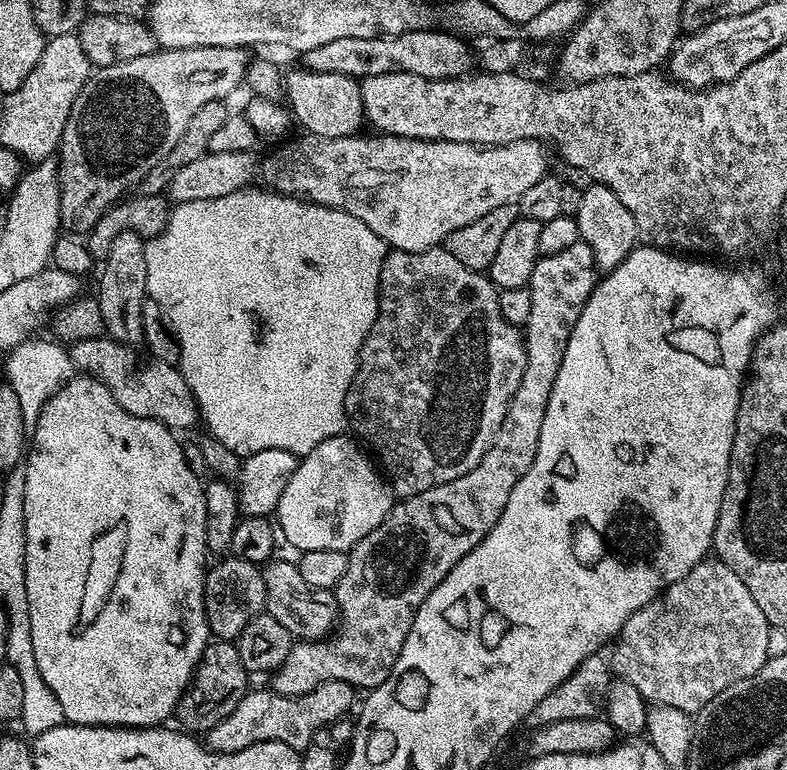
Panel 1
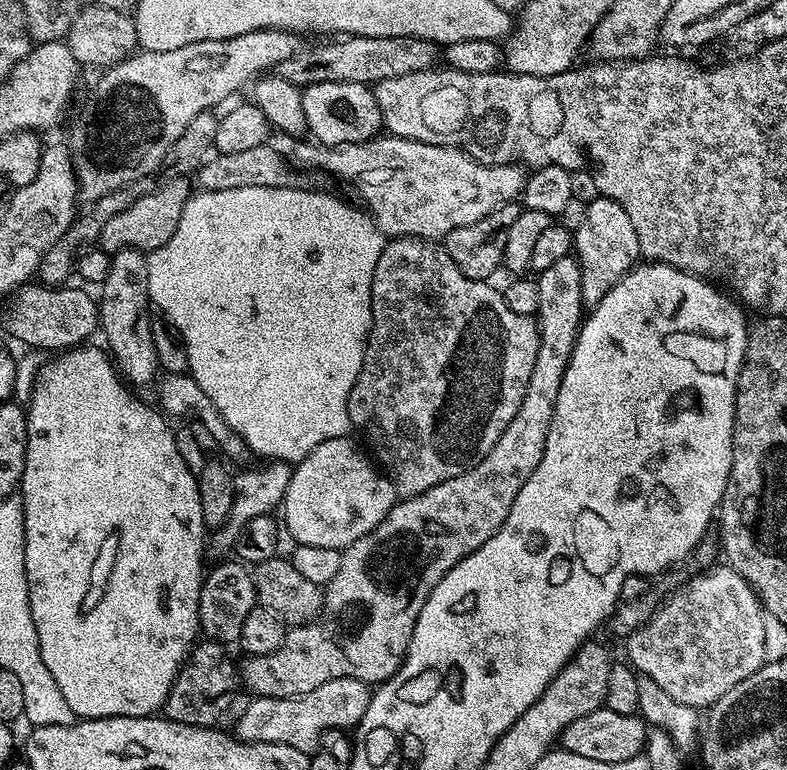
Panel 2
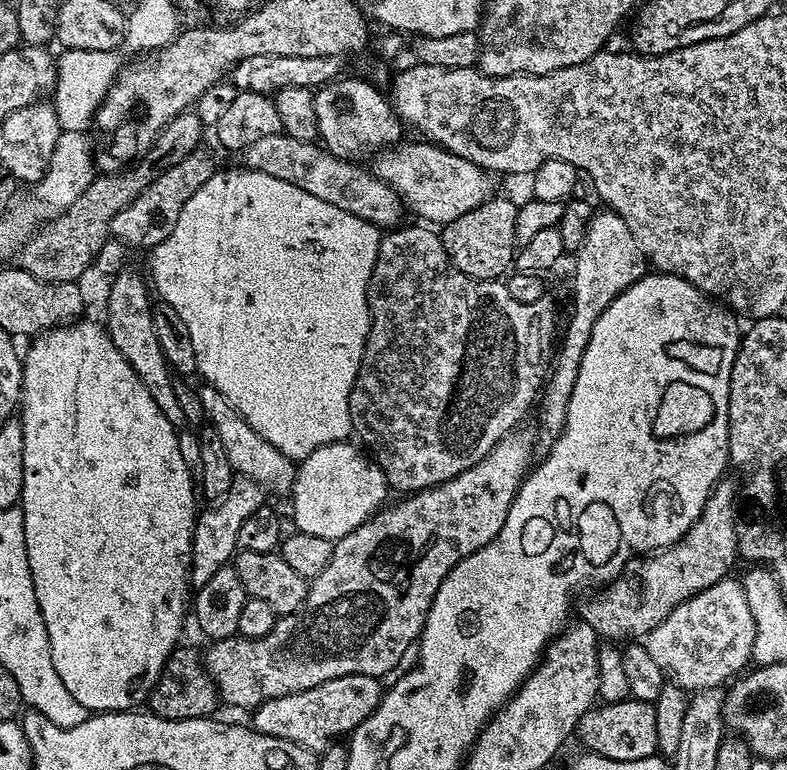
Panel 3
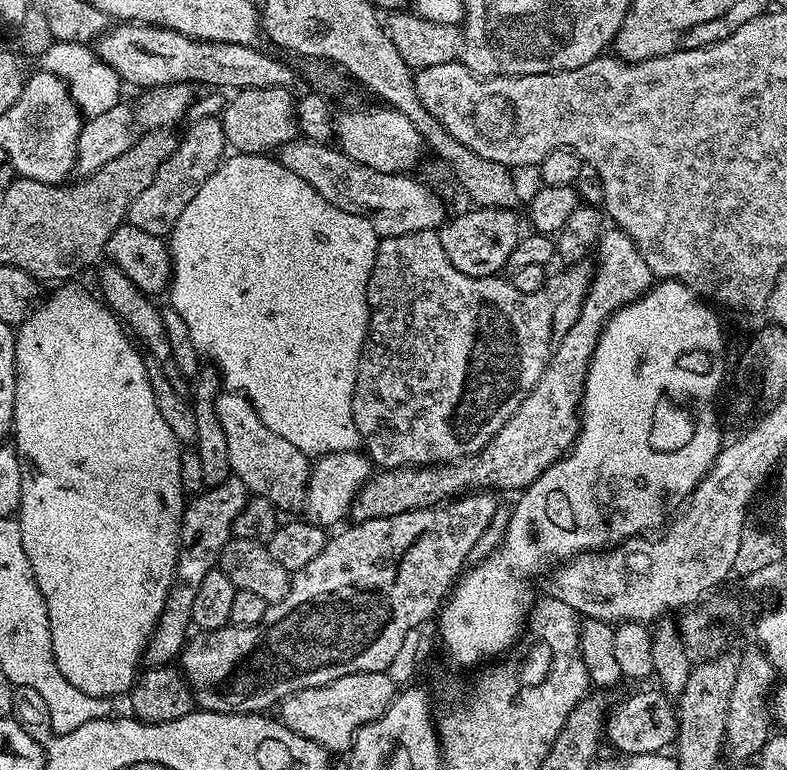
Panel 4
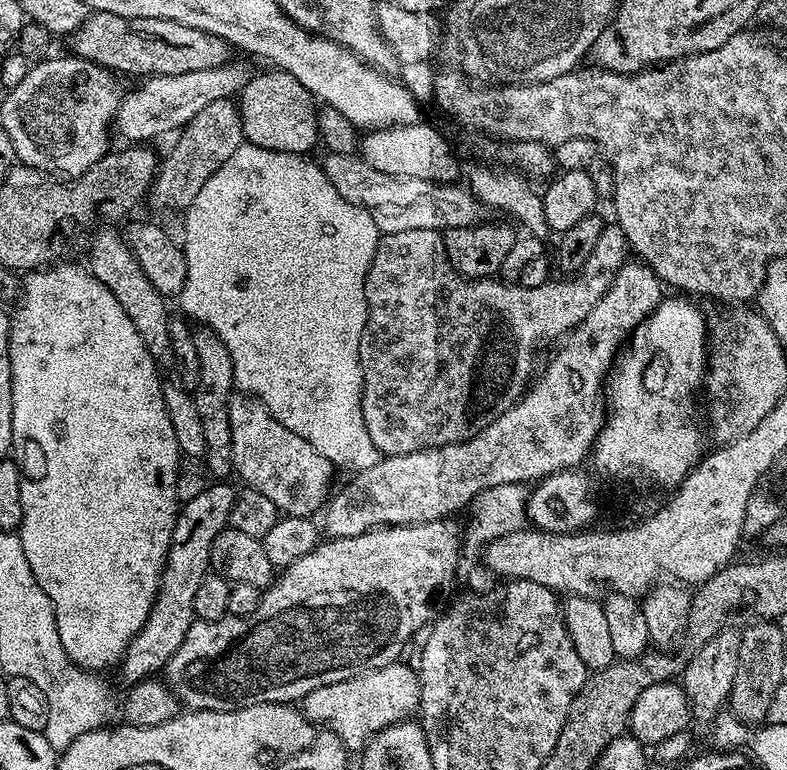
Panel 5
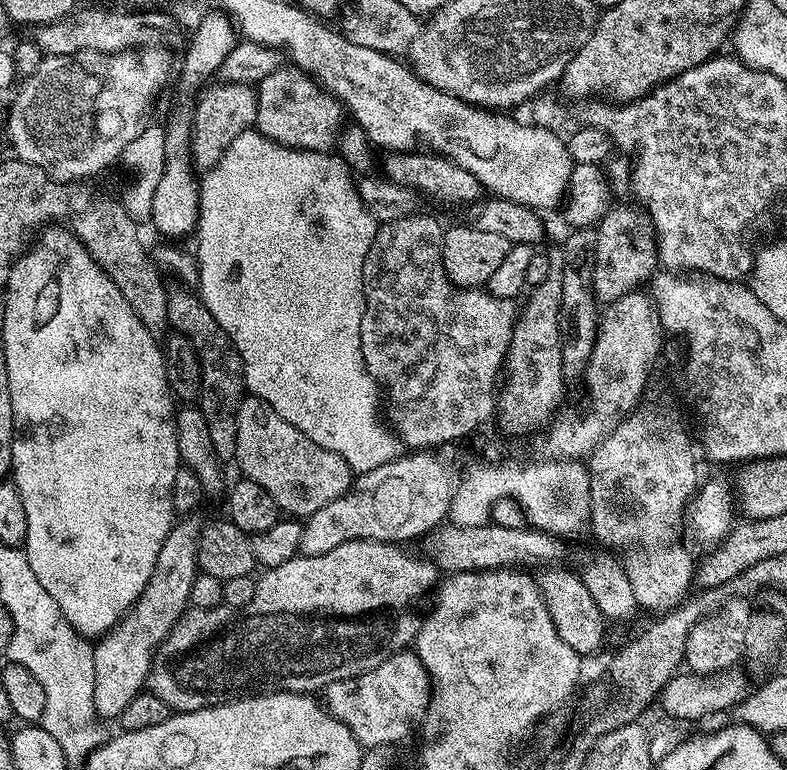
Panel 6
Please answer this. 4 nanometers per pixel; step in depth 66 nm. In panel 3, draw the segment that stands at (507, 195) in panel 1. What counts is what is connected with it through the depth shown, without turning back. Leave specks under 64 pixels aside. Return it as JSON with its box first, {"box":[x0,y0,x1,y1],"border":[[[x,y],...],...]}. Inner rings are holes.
{"box":[374,142,493,226],"border":[[[404,142],[379,153],[374,160],[374,175],[387,184],[407,207],[409,204],[424,219],[421,221],[432,226],[449,224],[454,218],[462,218],[462,214],[482,206],[482,202],[493,195],[493,177],[485,169],[431,142],[419,143]]]}

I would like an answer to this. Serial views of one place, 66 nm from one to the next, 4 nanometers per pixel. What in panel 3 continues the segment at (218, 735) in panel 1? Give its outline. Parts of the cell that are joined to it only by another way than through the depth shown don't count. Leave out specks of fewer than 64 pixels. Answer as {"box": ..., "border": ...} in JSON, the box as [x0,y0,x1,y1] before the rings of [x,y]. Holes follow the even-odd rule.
{"box":[250,674,381,754],"border":[[[366,674],[330,678],[330,682],[310,686],[310,690],[262,702],[251,713],[250,724],[257,732],[270,734],[274,738],[286,738],[286,742],[294,742],[306,750],[319,754],[337,743],[338,738],[347,737],[355,732],[359,724],[370,718],[370,714],[380,704],[380,684],[381,681],[377,677]]]}

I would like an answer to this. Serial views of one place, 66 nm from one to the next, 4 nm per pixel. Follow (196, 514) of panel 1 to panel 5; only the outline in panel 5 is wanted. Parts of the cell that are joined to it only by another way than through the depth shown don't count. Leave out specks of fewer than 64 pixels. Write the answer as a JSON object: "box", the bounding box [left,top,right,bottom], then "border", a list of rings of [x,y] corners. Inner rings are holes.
{"box":[8,262,182,670],"border":[[[57,262],[51,266],[45,266],[39,270],[32,270],[27,273],[28,276],[23,277],[22,287],[18,292],[18,299],[15,301],[16,313],[13,311],[10,316],[10,327],[8,330],[8,353],[10,354],[10,374],[12,375],[12,452],[16,465],[20,468],[22,477],[20,489],[22,490],[22,510],[24,517],[18,529],[18,535],[22,542],[22,550],[26,550],[26,562],[30,562],[30,570],[34,570],[34,578],[38,578],[38,586],[42,586],[42,590],[46,594],[46,598],[50,598],[52,609],[56,615],[56,625],[58,626],[58,638],[62,638],[62,646],[66,650],[68,657],[72,659],[72,663],[78,668],[85,670],[101,670],[100,668],[108,668],[119,665],[120,660],[124,657],[126,646],[134,638],[134,634],[138,634],[138,630],[142,630],[142,626],[148,621],[148,615],[152,609],[152,603],[156,597],[156,591],[160,589],[160,575],[164,572],[164,563],[168,557],[168,547],[172,541],[174,534],[174,526],[176,525],[176,514],[178,511],[178,501],[176,499],[176,476],[180,472],[182,465],[182,453],[178,442],[174,438],[174,426],[170,426],[170,414],[166,414],[166,406],[164,405],[164,384],[160,380],[161,373],[154,358],[149,350],[143,344],[138,330],[134,326],[134,322],[127,316],[123,310],[122,304],[118,302],[114,294],[110,292],[98,280],[92,276],[87,267],[79,268],[76,264],[64,264],[65,262]]]}

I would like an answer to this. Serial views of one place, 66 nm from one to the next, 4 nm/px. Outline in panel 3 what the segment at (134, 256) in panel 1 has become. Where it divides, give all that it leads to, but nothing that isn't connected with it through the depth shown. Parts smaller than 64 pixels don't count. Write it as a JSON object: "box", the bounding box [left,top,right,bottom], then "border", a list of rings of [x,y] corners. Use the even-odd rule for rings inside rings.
{"box":[106,270,184,426],"border":[[[128,270],[117,271],[111,277],[112,285],[108,288],[108,320],[106,319],[106,331],[108,337],[118,346],[118,352],[138,374],[138,378],[150,390],[154,402],[158,402],[158,410],[166,414],[166,418],[177,426],[184,424],[182,409],[178,404],[177,395],[172,387],[173,377],[162,354],[162,346],[158,342],[158,334],[154,330],[154,318],[152,317],[153,301],[148,300],[150,288],[136,272]]]}

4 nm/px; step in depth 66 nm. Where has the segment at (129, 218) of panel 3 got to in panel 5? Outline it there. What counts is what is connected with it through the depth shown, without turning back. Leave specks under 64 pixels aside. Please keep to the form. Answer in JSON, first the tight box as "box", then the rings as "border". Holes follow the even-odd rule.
{"box":[146,99,245,213],"border":[[[231,99],[210,102],[179,131],[178,144],[159,161],[156,179],[148,189],[146,204],[156,212],[183,213],[200,200],[200,191],[210,182],[210,174],[245,143],[240,109]]]}

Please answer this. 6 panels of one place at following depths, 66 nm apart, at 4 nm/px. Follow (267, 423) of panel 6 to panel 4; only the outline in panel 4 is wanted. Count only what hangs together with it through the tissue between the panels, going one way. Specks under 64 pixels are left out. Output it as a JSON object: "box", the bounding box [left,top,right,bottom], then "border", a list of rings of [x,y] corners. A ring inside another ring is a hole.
{"box":[216,391,310,513],"border":[[[221,391],[216,398],[216,413],[226,433],[232,475],[245,483],[251,495],[266,498],[281,513],[299,513],[296,511],[304,508],[308,497],[310,457],[298,450],[298,446],[286,442],[286,438],[278,438],[278,434],[262,422],[259,410],[240,392]]]}

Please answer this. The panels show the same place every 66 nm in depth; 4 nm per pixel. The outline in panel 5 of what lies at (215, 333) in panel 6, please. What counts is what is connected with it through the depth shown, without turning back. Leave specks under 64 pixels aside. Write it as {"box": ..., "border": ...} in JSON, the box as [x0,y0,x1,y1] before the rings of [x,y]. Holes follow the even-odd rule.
{"box":[193,330,236,478],"border":[[[207,330],[193,331],[194,350],[198,350],[198,382],[194,389],[194,399],[198,406],[198,418],[202,418],[202,431],[206,438],[206,450],[202,457],[202,464],[206,469],[207,475],[212,478],[228,478],[233,475],[232,471],[232,451],[230,450],[230,410],[228,404],[232,401],[236,379],[234,378],[234,362],[230,358],[230,350],[220,338],[213,332]]]}

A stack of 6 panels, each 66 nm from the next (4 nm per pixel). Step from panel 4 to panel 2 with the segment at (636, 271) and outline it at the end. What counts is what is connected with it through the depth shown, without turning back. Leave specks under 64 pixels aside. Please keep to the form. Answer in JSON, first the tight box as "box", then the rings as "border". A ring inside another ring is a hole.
{"box":[574,195,641,306],"border":[[[597,195],[595,199],[585,203],[582,226],[574,229],[574,255],[580,262],[582,303],[586,306],[602,302],[608,291],[641,259],[638,233],[626,210],[608,196]]]}

